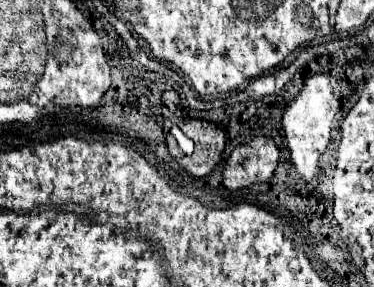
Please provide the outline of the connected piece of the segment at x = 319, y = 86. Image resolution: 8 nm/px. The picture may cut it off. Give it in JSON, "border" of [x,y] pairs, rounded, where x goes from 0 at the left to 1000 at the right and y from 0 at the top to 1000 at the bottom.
{"border":[[[834,254],[813,275],[813,303],[797,324],[797,338],[759,373],[754,449],[759,449],[765,484],[770,484],[781,568],[797,589],[802,624],[818,638],[834,638],[845,624],[850,561],[856,561],[861,533],[872,526],[893,463],[909,491],[909,415],[920,408],[909,359],[914,359],[909,352],[909,300],[896,300],[896,310],[888,307],[882,268],[872,254]]]}

